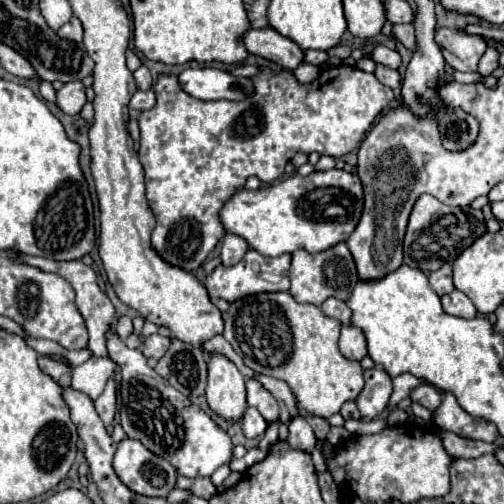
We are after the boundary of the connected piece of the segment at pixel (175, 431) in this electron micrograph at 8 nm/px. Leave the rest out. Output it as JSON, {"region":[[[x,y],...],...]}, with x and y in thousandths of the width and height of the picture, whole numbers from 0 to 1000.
{"region":[[[214,655],[210,659],[214,706],[242,734],[242,810],[238,841],[254,869],[278,873],[302,901],[333,913],[357,944],[393,948],[421,944],[437,925],[460,913],[460,877],[448,853],[440,853],[409,817],[377,798],[373,786],[357,782],[333,762],[329,750],[317,750],[306,730],[294,726],[290,706],[278,694],[262,694],[246,675]]]}

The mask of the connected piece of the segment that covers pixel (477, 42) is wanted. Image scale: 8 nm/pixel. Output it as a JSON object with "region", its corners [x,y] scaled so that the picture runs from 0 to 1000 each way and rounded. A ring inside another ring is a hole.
{"region":[[[897,56],[865,60],[865,83],[877,95],[881,119],[901,139],[917,139],[917,143],[944,143],[948,119],[968,95],[968,87],[956,71],[909,63]]]}

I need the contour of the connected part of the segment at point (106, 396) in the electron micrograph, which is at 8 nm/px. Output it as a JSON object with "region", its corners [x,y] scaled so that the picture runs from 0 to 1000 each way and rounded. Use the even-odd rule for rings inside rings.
{"region":[[[218,754],[210,762],[206,782],[198,782],[187,794],[187,806],[190,806],[190,817],[202,829],[202,837],[210,845],[218,845],[222,833],[226,833],[226,821],[230,821],[230,762],[226,762],[226,754]]]}

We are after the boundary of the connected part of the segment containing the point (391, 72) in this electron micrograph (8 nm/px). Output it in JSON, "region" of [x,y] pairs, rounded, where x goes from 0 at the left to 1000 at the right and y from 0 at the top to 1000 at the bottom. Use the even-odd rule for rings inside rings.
{"region":[[[750,127],[750,131],[746,131],[746,139],[742,139],[742,151],[750,155],[750,163],[758,163],[762,171],[770,171],[770,175],[778,175],[778,179],[794,175],[794,167],[798,167],[794,143],[790,143],[790,139],[782,139],[782,135],[758,131],[758,127]]]}

